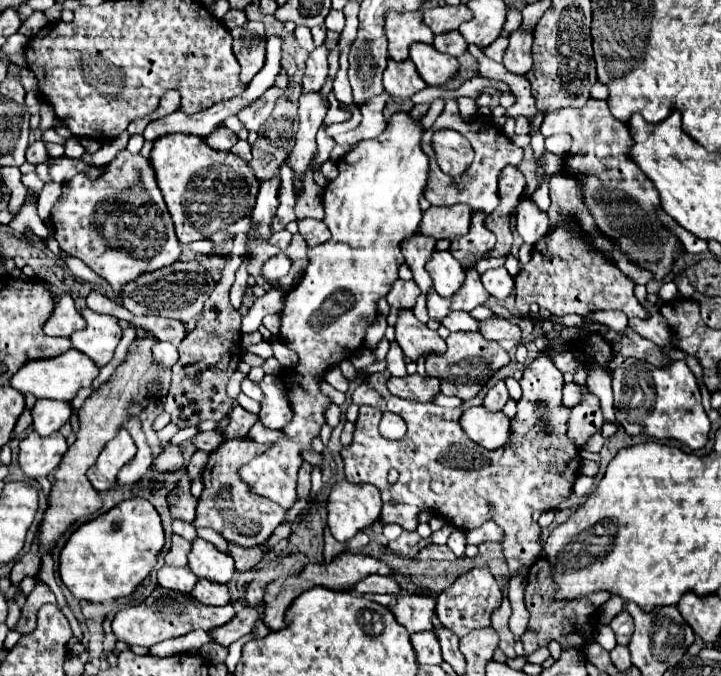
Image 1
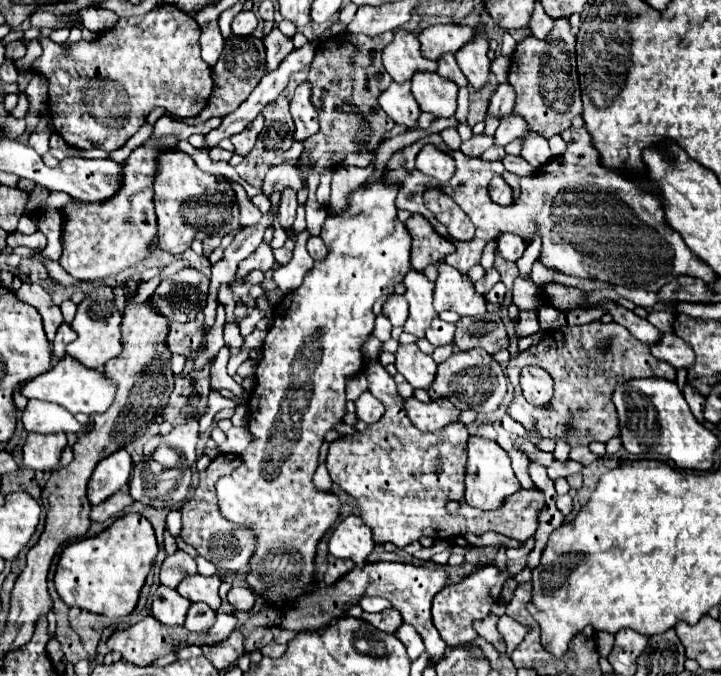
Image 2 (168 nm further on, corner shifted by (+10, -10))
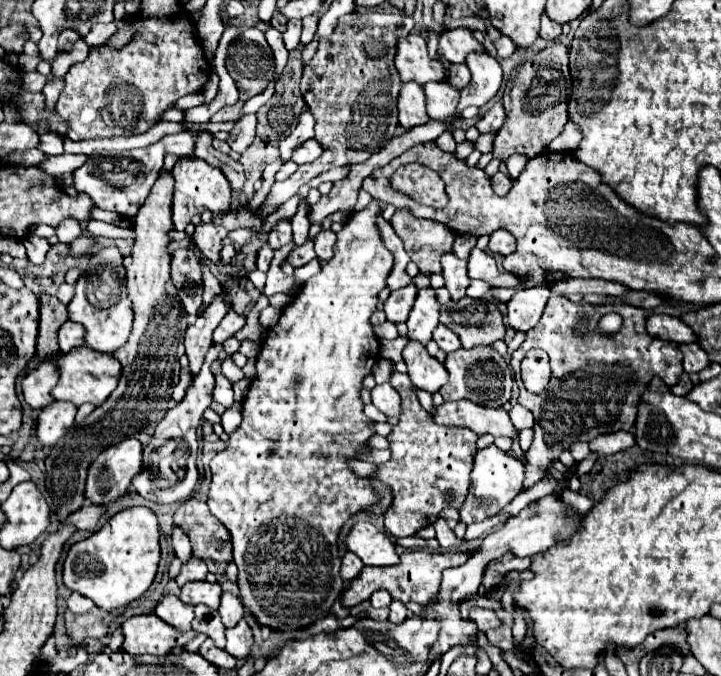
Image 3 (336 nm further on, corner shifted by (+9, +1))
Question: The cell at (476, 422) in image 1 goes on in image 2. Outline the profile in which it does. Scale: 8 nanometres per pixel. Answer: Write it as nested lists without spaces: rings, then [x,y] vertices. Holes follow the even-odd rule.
[[[480,436],[468,438],[468,476],[466,476],[466,502],[474,508],[490,510],[502,504],[506,496],[512,496],[514,490],[520,488],[516,474],[510,466],[510,456],[506,450],[498,446],[494,440],[486,440]]]

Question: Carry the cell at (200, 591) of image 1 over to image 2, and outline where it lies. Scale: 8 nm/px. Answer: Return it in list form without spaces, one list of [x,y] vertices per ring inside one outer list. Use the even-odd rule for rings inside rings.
[[[196,602],[188,610],[184,626],[188,630],[192,630],[192,632],[204,632],[204,630],[208,630],[214,624],[214,620],[216,620],[216,612],[212,608],[208,608],[206,604]]]

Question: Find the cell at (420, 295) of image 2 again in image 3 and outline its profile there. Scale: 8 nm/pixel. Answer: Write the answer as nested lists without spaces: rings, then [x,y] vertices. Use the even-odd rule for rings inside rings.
[[[431,287],[421,289],[407,319],[407,327],[409,327],[407,337],[419,341],[421,345],[427,345],[437,325],[439,325],[439,303],[435,301],[435,289]]]

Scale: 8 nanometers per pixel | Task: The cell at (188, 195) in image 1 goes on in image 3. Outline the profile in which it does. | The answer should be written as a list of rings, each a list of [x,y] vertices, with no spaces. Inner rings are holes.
[[[181,159],[173,167],[175,177],[175,197],[173,197],[173,223],[177,231],[185,231],[187,223],[193,215],[201,215],[203,211],[225,214],[231,209],[231,187],[225,175],[199,159]]]

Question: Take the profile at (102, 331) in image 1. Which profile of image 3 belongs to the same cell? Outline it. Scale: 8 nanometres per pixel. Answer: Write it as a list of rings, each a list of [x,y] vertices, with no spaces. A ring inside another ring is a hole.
[[[103,247],[91,255],[87,271],[83,271],[75,283],[75,295],[67,305],[67,311],[71,321],[81,323],[87,329],[87,347],[113,353],[127,343],[133,323],[133,309],[125,287],[123,255],[117,247]]]

